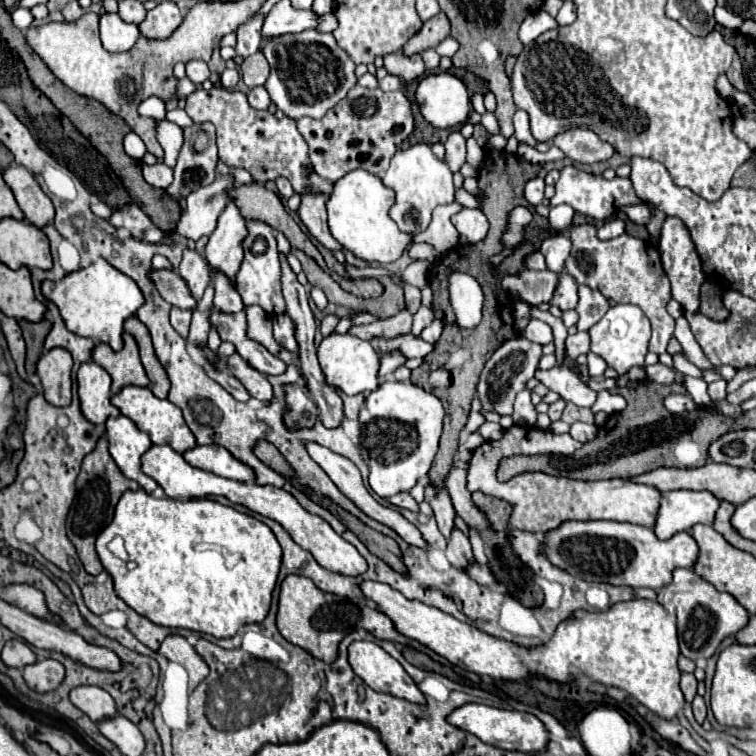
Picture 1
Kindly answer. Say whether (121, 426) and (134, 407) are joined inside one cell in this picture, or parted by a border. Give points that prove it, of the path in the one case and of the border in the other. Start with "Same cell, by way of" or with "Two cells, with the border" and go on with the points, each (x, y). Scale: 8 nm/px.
Two cells, with the border (120, 414), (129, 417), (143, 433), (148, 433), (152, 444)

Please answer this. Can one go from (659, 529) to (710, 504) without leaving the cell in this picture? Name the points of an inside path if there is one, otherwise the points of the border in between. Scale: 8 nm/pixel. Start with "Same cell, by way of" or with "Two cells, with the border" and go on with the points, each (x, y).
Same cell, by way of (686, 519)

